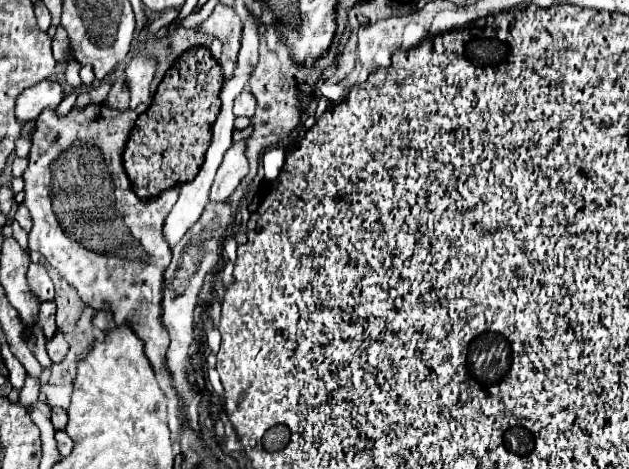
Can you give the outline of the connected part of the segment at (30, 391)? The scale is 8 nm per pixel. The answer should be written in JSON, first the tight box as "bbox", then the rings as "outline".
{"bbox":[18,375,40,407],"outline":[[[27,375],[24,387],[22,387],[22,391],[20,391],[20,399],[18,399],[18,401],[20,401],[24,407],[36,403],[36,399],[38,399],[40,393],[40,388],[40,379]]]}

